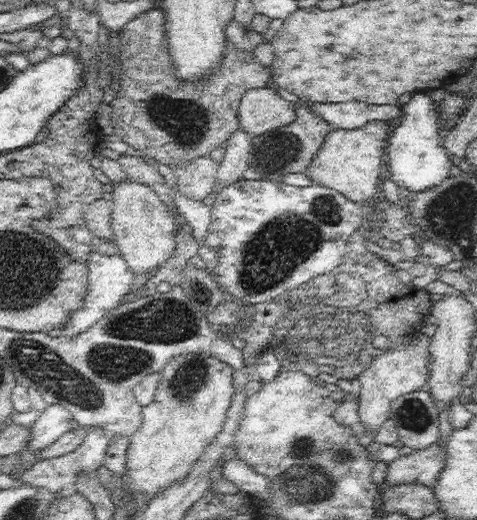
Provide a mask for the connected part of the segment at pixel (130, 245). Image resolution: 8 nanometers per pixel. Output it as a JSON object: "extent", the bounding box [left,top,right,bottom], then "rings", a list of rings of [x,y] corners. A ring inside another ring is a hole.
{"extent":[111,177,179,275],"rings":[[[127,177],[122,182],[111,183],[112,195],[112,243],[126,261],[128,269],[135,275],[158,271],[162,264],[175,253],[174,237],[179,229],[174,215],[151,186]]]}

